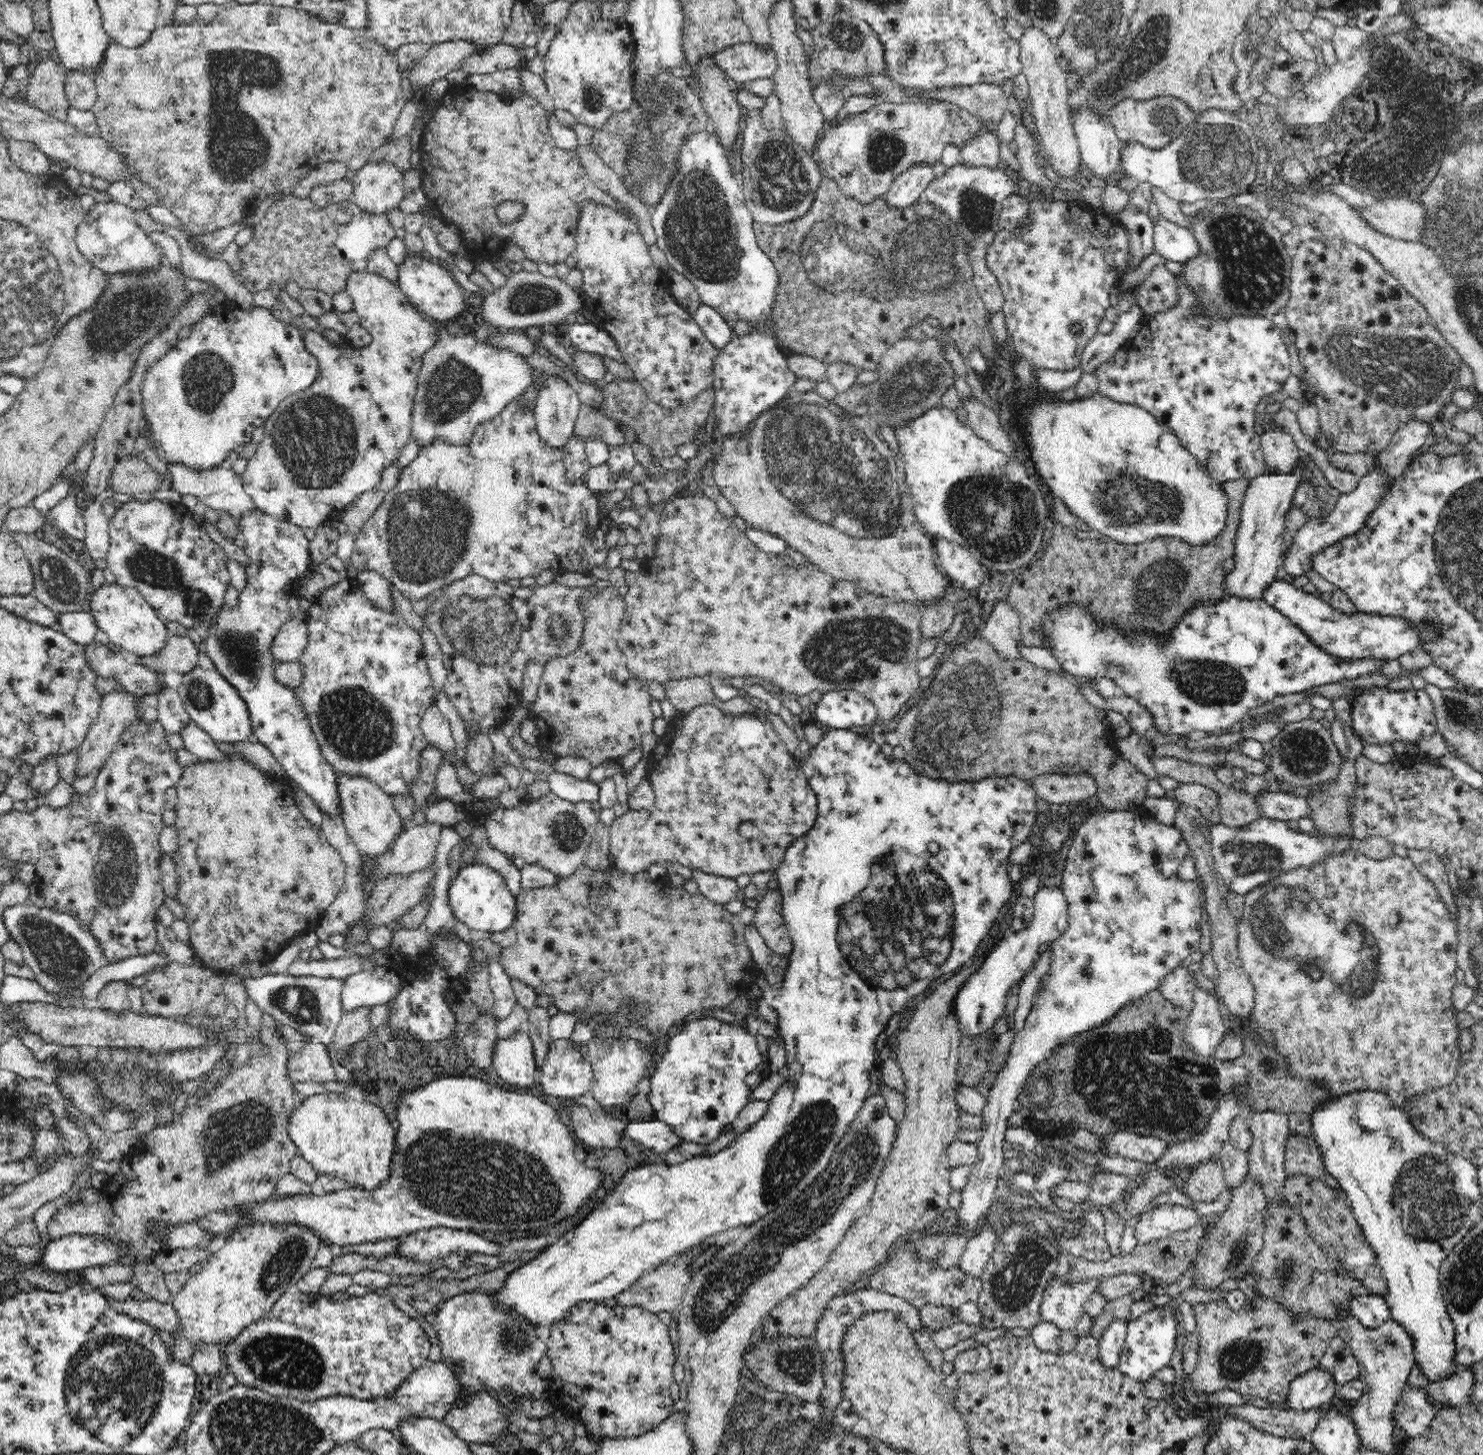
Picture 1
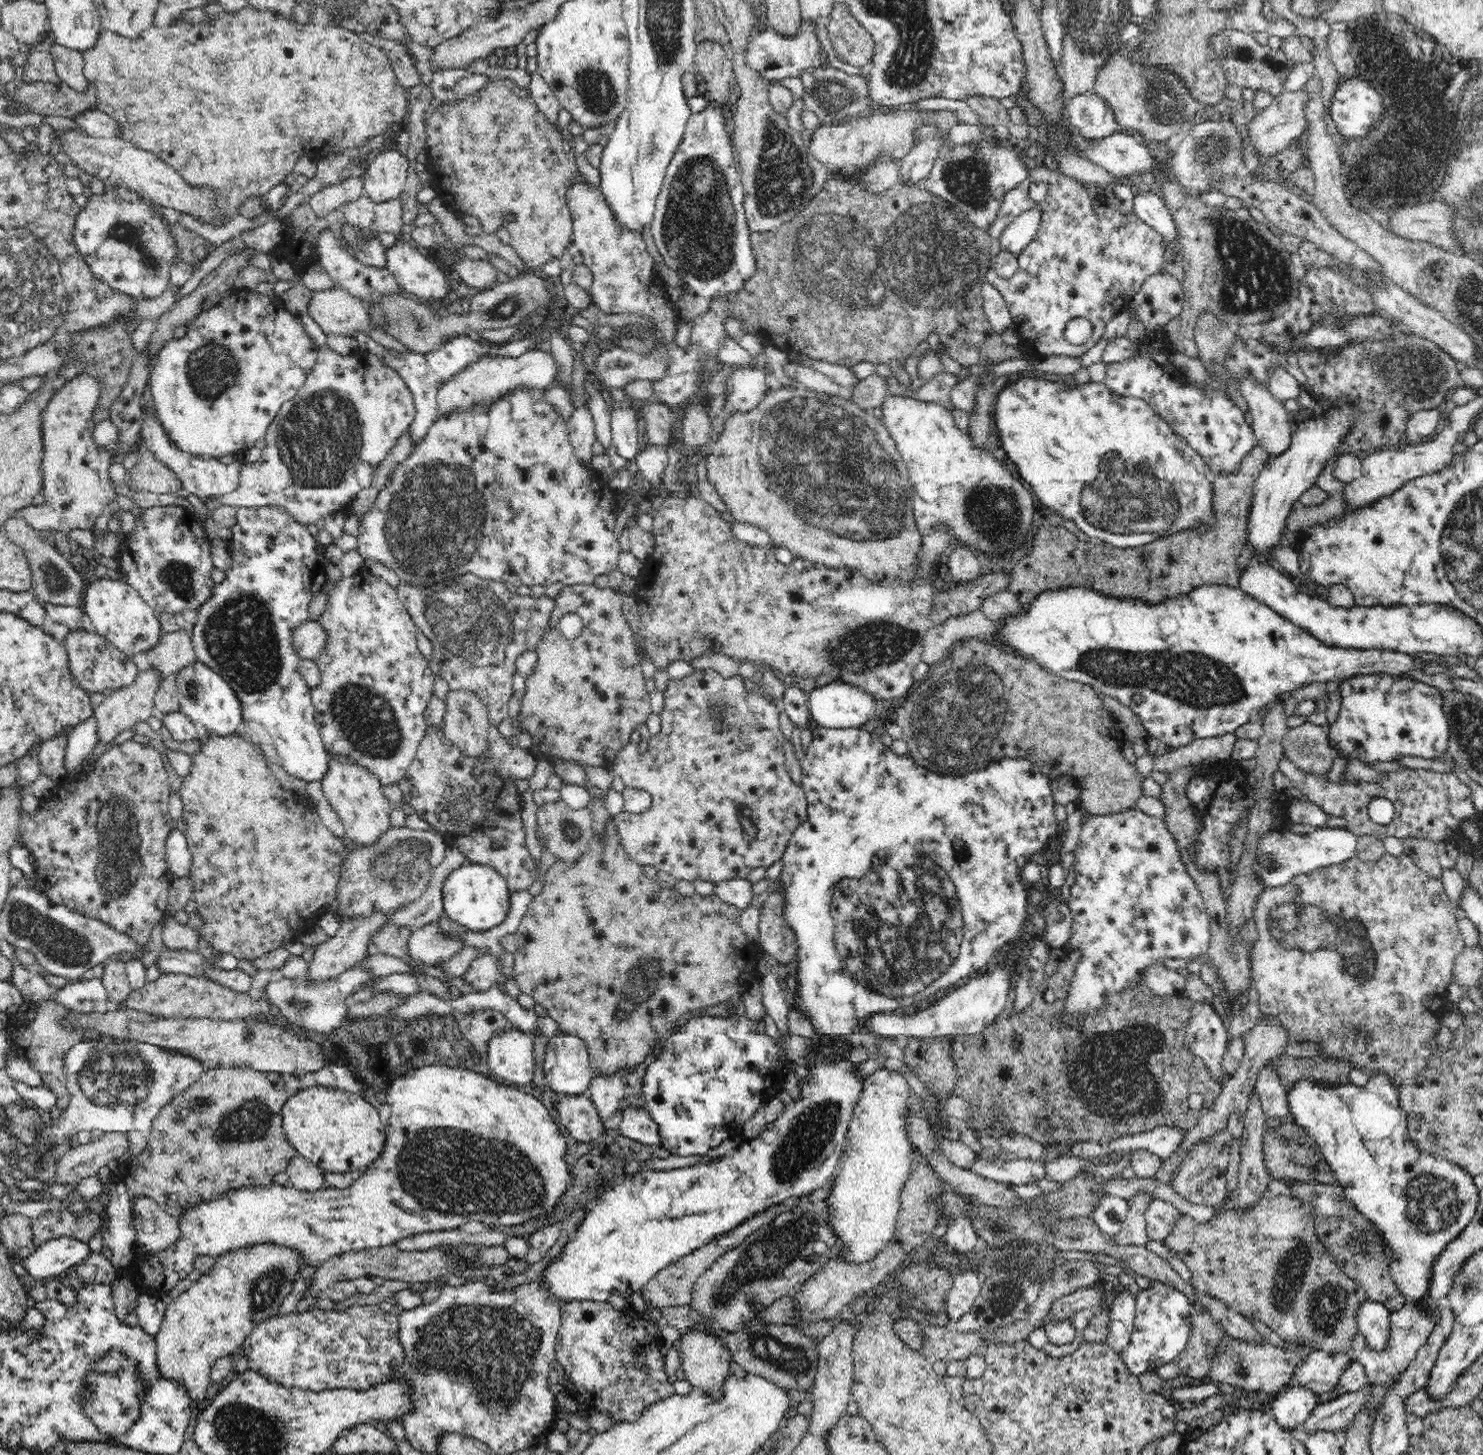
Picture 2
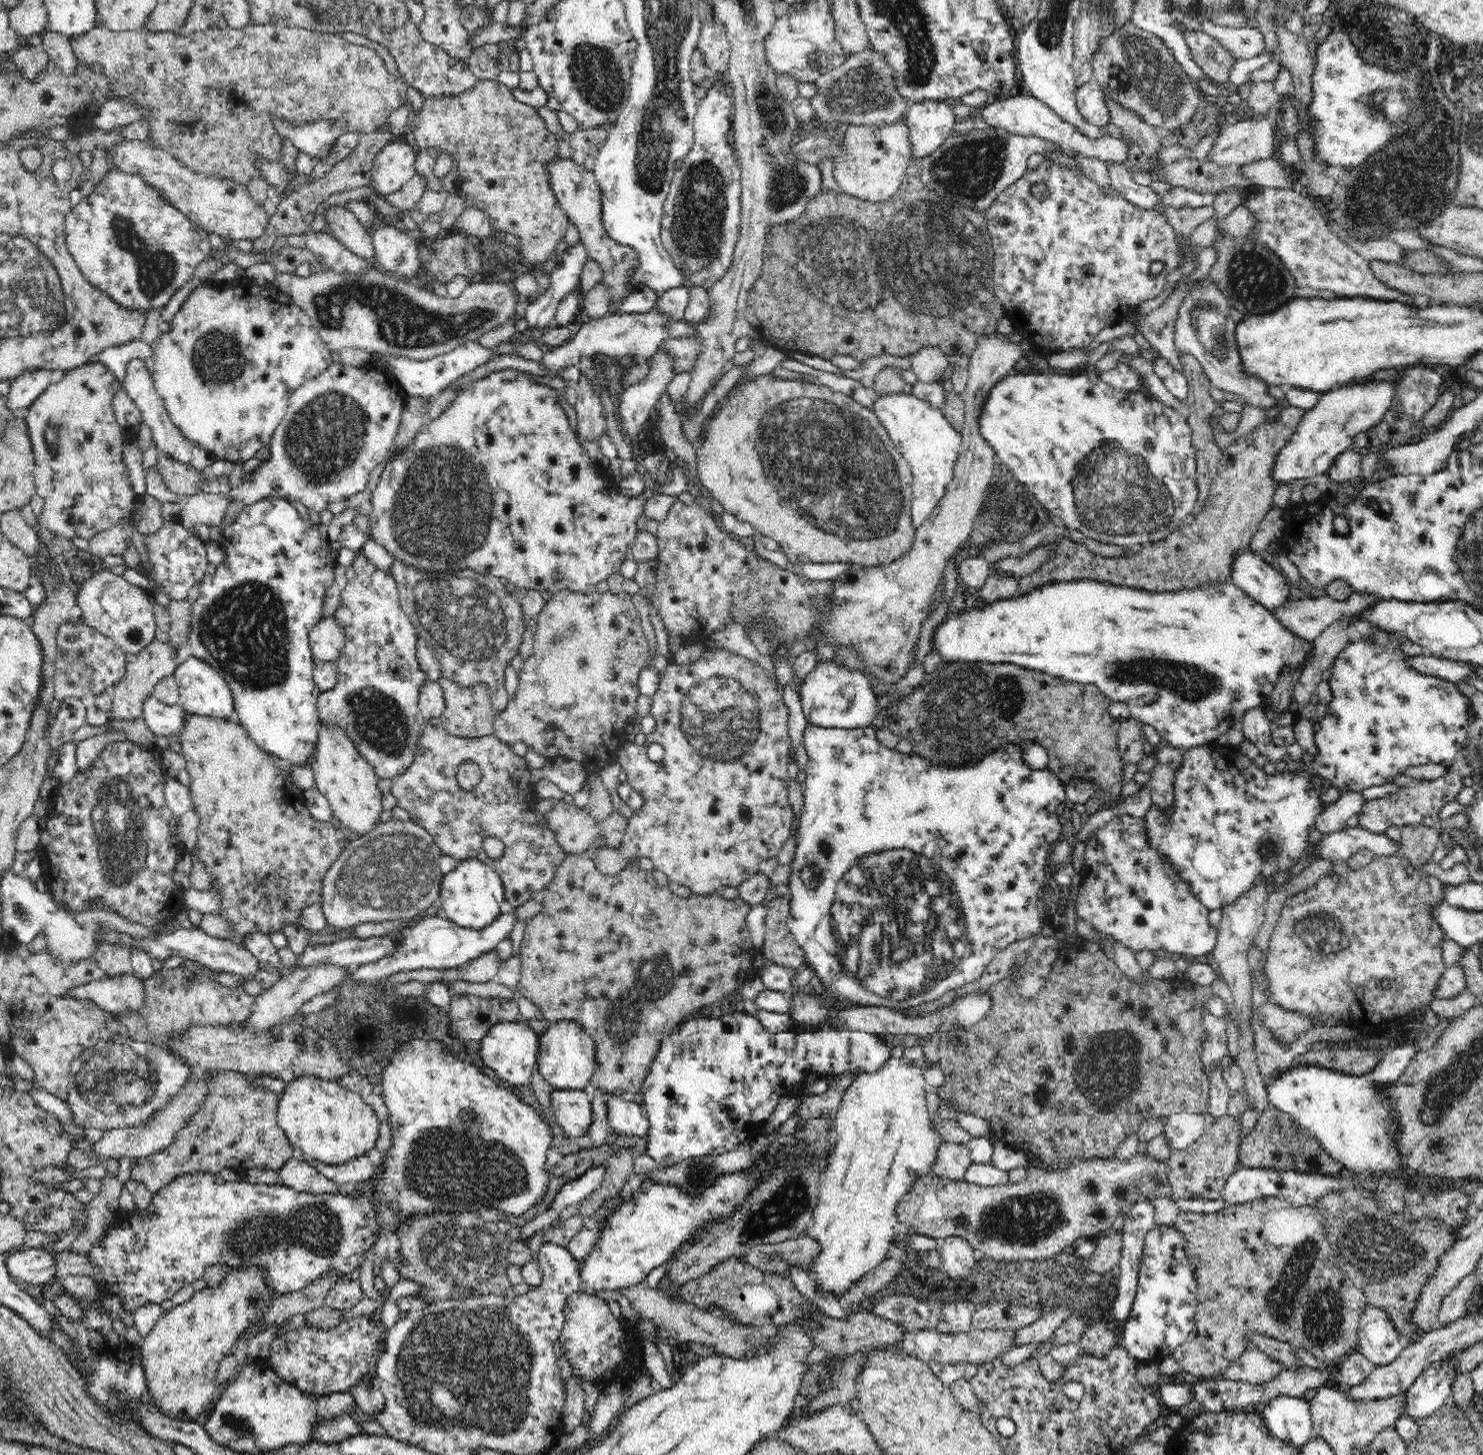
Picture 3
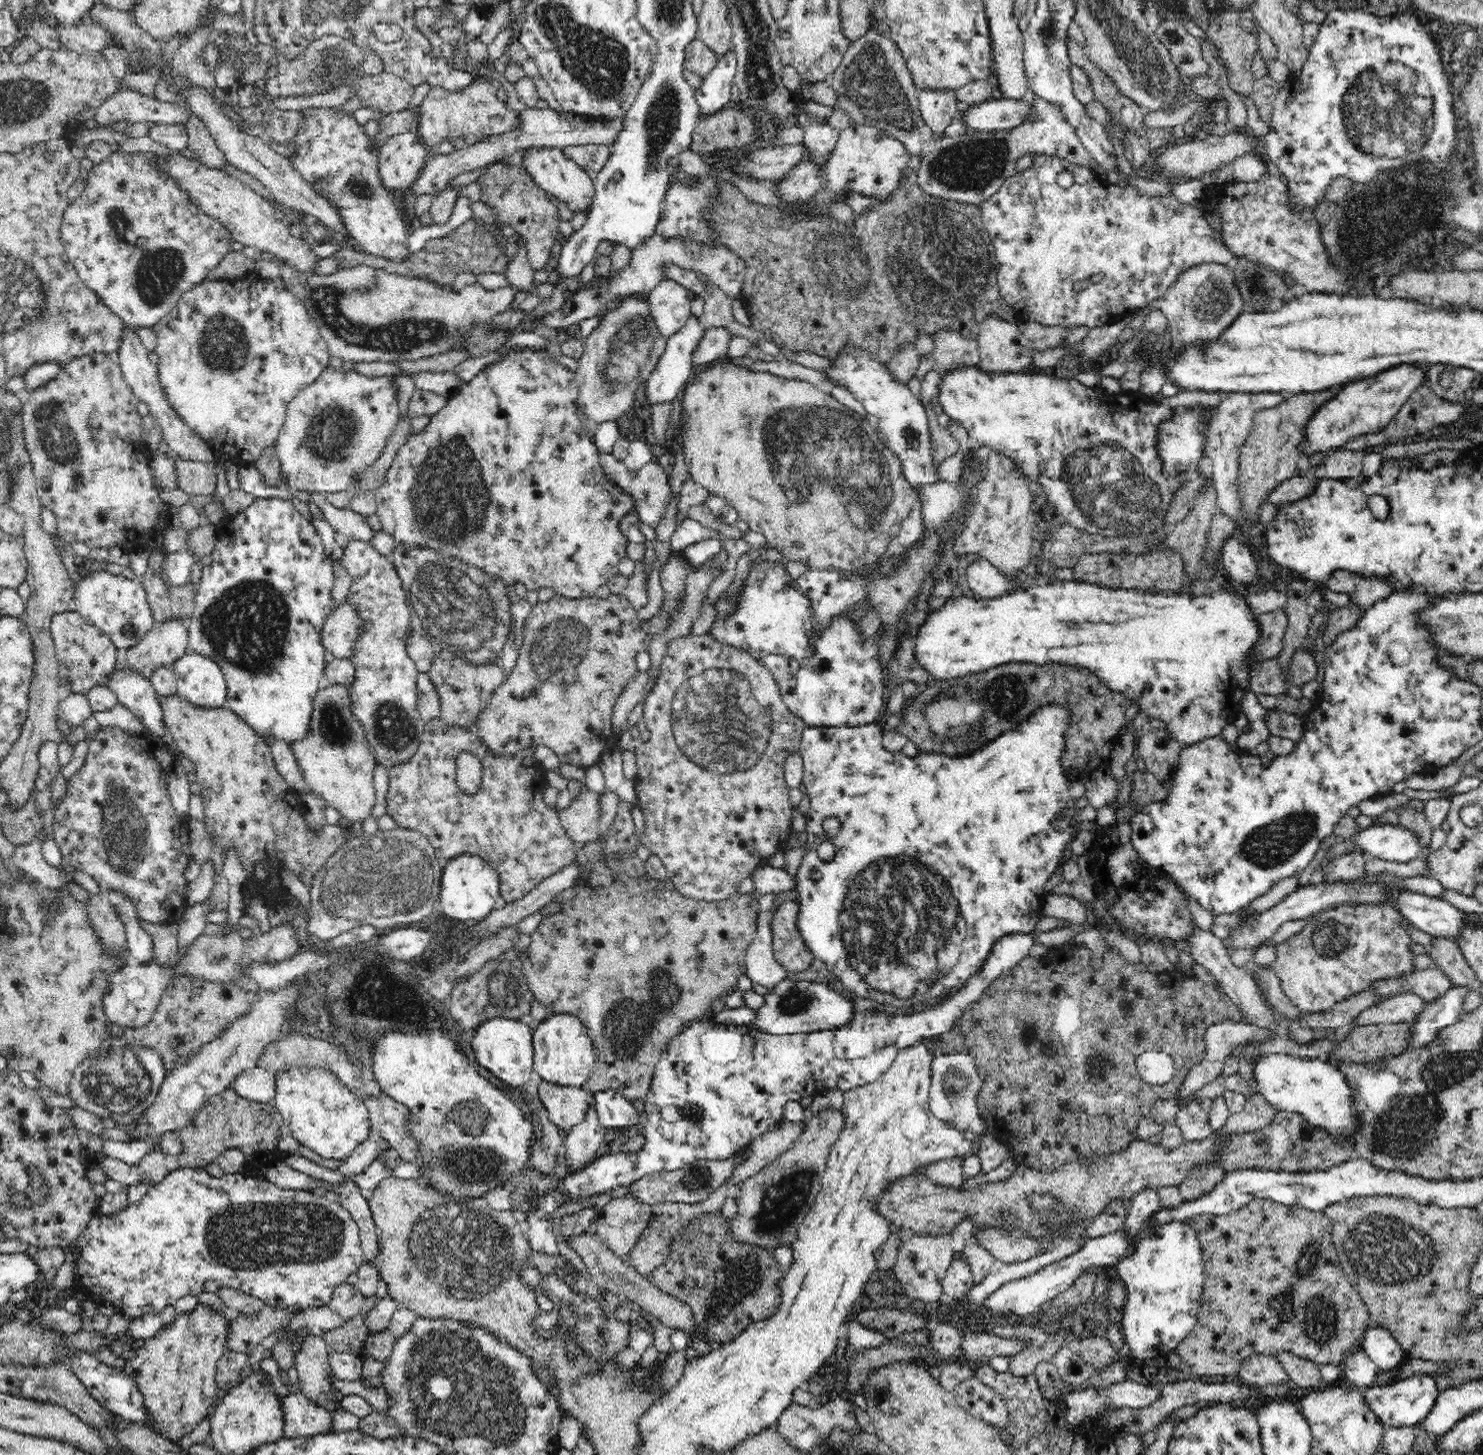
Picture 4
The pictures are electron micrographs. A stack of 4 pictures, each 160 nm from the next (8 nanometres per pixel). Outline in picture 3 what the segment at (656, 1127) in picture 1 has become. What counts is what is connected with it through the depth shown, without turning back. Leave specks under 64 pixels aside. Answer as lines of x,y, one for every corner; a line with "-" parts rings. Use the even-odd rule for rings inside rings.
611,1094
607,1105
609,1126
613,1132
627,1137
648,1138
650,1123
639,1099
624,1101

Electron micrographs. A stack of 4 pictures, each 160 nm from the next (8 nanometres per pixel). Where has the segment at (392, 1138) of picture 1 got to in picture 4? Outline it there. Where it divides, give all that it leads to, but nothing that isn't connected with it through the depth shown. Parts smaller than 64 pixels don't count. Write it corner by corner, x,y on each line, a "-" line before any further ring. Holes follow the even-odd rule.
306,1069
276,1073
278,1076
277,1093
272,1103
281,1114
284,1129
300,1145
316,1152
326,1160
344,1160
364,1144
371,1136
371,1109
365,1100
355,1095
348,1087
328,1070

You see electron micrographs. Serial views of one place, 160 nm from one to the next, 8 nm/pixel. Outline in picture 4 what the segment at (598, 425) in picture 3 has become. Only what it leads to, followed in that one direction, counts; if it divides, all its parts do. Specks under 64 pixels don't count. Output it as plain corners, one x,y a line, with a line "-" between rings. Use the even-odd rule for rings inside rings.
626,297
618,310
604,311
603,315
602,326
583,340
584,350
574,373
578,387
576,403
581,405
592,427
615,421
622,416
622,412
637,405
633,393
650,375
664,347
664,338
653,326
646,301

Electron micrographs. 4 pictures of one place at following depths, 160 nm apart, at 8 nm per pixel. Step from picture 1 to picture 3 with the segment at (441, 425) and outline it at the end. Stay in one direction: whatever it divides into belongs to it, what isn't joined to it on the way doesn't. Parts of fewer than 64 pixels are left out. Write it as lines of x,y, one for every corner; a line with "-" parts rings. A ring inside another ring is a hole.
654,309
643,315
627,316
618,312
610,313
605,318
591,320
588,324
583,324
566,343
544,348
538,364
544,366
546,374
556,376
562,370
566,370
568,366
578,366
580,360
586,356
595,358
599,354
604,354
611,359
625,358
626,356
648,358
654,354
658,344
667,337
663,327
666,322
668,322
667,319
659,316

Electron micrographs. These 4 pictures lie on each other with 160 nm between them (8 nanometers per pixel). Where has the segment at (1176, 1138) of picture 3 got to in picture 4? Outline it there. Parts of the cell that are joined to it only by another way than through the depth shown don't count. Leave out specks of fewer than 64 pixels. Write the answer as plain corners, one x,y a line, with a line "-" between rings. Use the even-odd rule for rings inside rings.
1195,1100
1187,1102
1186,1107
1176,1113
1172,1124
1180,1130
1184,1142
1204,1141
1213,1134
1207,1119
1206,1106

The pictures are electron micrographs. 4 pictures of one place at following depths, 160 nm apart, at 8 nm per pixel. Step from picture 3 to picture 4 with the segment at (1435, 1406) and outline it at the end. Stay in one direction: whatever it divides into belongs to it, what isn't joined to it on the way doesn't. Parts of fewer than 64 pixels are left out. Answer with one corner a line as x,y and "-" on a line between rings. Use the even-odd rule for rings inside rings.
1420,1373
1410,1378
1402,1379
1386,1389
1369,1387
1363,1389
1369,1407
1383,1420
1385,1426
1416,1426
1431,1413
1435,1407
1438,1395
1438,1384
1432,1375

